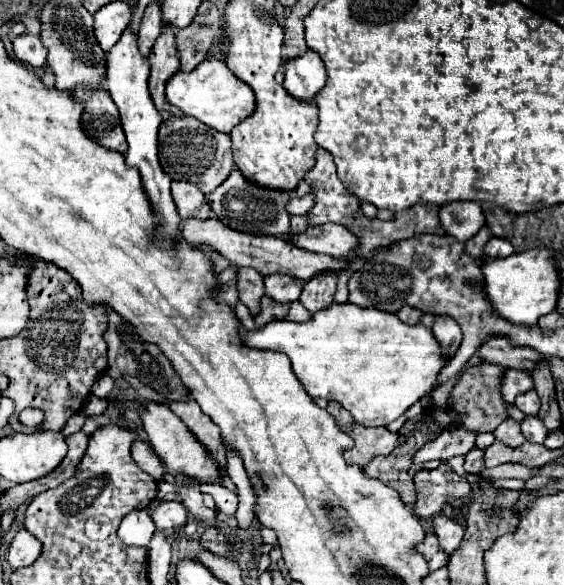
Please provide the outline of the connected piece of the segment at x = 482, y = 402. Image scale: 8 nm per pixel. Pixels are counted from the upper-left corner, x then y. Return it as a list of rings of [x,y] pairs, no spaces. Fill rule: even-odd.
[[[479,364],[473,368],[467,368],[457,386],[451,392],[451,408],[457,412],[459,422],[467,430],[475,432],[493,432],[505,418],[507,418],[507,408],[501,398],[501,374],[505,374],[505,368],[497,364]]]

